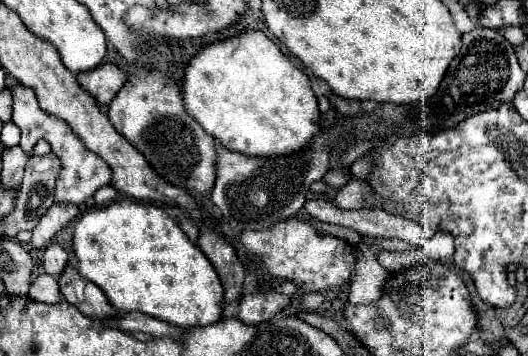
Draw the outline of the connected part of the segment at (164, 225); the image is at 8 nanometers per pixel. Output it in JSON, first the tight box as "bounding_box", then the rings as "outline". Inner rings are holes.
{"bounding_box":[73,201,225,327],"outline":[[[115,201],[105,209],[87,211],[75,225],[73,251],[81,277],[95,283],[117,311],[139,311],[171,325],[205,327],[223,317],[225,293],[217,271],[203,251],[189,241],[183,229],[161,207],[137,201]]]}

